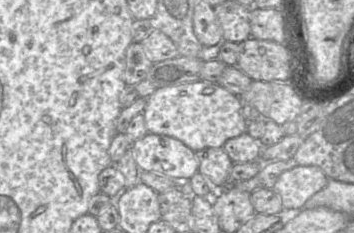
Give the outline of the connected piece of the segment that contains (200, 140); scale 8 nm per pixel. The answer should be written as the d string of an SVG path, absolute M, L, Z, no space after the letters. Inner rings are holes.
M198 80L180 85L158 88L146 101L143 110L148 133L178 139L194 152L206 148L220 148L231 138L247 131L242 115L242 101L216 82Z

